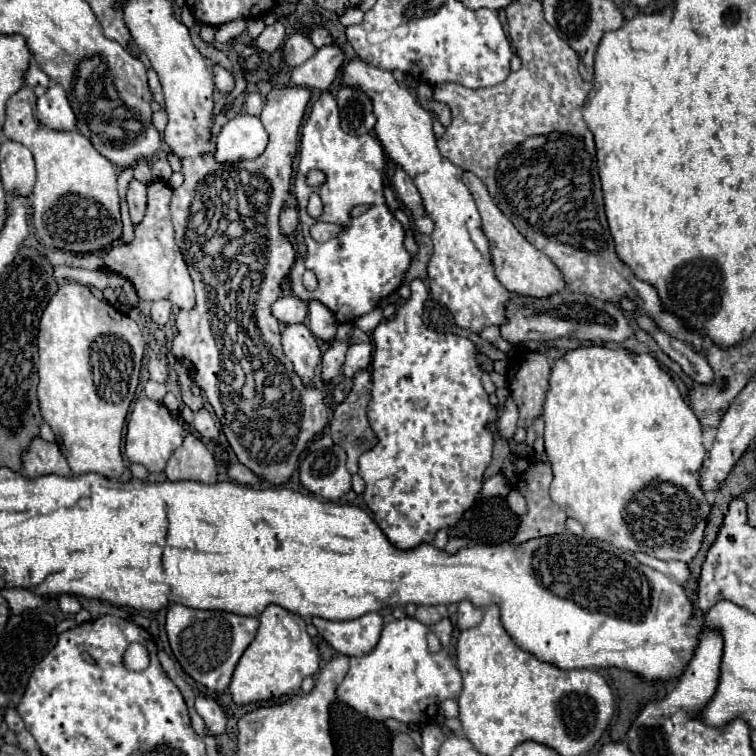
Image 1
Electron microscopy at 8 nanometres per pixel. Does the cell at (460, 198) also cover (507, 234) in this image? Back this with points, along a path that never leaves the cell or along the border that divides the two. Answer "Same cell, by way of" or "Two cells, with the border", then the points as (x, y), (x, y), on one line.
Two cells, with the border (466, 172), (463, 175), (463, 181), (473, 194), (481, 214), (482, 228), (485, 235), (489, 238), (492, 262), (495, 266), (497, 279), (512, 294)

